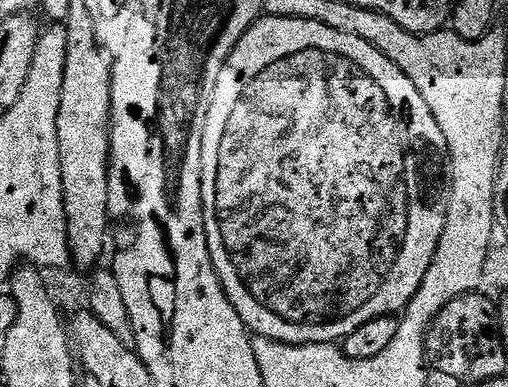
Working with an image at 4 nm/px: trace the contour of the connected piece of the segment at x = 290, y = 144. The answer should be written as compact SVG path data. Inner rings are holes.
M280 16L260 18L235 43L231 57L223 65L221 74L217 78L217 86L213 90L213 98L207 118L210 124L209 131L206 133L206 143L211 146L215 144L215 149L212 152L210 149L210 158L203 161L203 214L209 254L215 267L215 273L219 275L219 280L223 284L229 302L255 336L279 340L283 344L329 344L342 341L349 334L353 334L353 330L365 326L365 322L369 322L373 318L395 316L406 309L407 303L417 294L417 290L429 270L431 259L435 257L435 251L441 242L441 234L445 230L449 196L449 172L447 169L449 161L447 159L445 134L441 134L441 126L437 126L437 118L433 118L433 110L429 110L429 106L425 106L425 98L421 98L421 90L417 90L417 86L413 86L411 79L389 57L381 54L381 50L377 50L369 42L365 42L353 34L345 34L341 30L333 30L324 24L318 24L315 20L294 20L293 18L281 18Z

